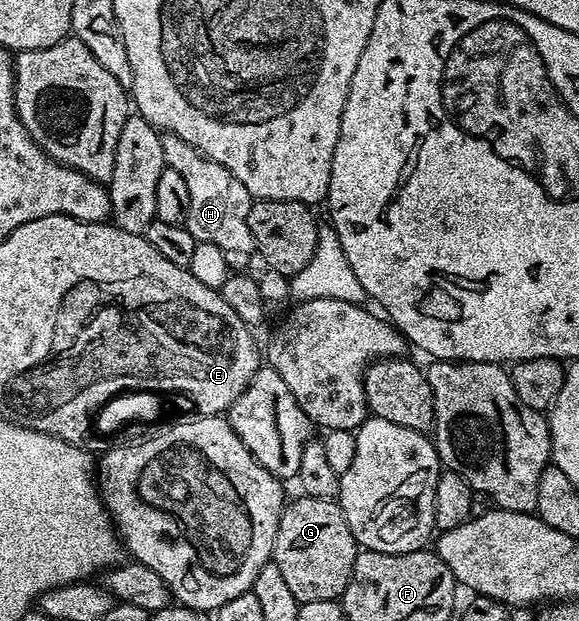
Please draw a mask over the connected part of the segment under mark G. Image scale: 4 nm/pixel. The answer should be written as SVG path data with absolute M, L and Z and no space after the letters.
M303 494L297 498L291 498L282 508L272 561L276 569L280 569L292 597L296 597L299 604L341 600L344 589L348 589L360 550L352 529L348 529L342 506L334 499Z

